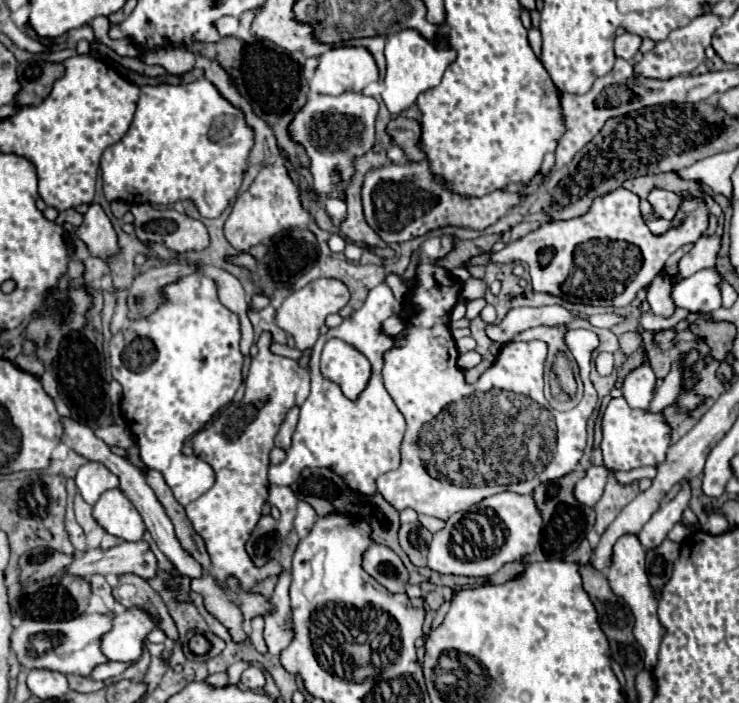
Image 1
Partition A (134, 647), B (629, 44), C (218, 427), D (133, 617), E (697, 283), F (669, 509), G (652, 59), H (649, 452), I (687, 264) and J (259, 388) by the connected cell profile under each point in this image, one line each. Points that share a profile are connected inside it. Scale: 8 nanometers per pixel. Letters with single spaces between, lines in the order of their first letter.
A D
B
C J
E
F
G
H
I

